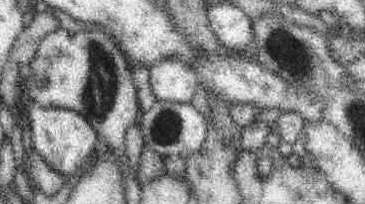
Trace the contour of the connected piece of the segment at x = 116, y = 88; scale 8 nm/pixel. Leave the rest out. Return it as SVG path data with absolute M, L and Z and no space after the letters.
M64 28L47 35L31 63L32 76L29 81L23 81L23 87L31 89L31 97L35 102L43 106L59 106L75 110L87 118L98 134L99 143L113 146L113 150L119 154L119 162L123 168L123 178L131 178L127 158L125 154L124 137L127 128L138 121L142 112L138 100L138 91L132 78L132 63L125 57L120 47L115 44L111 35L107 32L95 32L84 30L77 33L69 33Z

